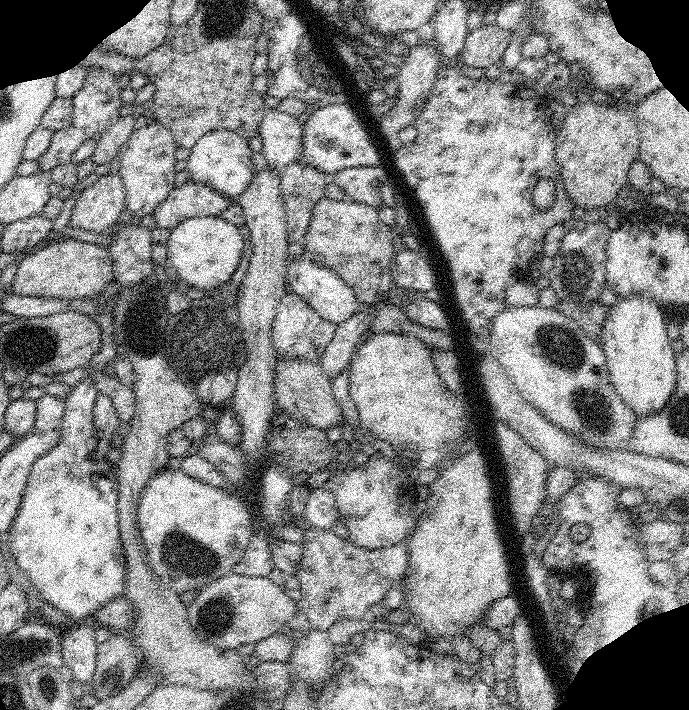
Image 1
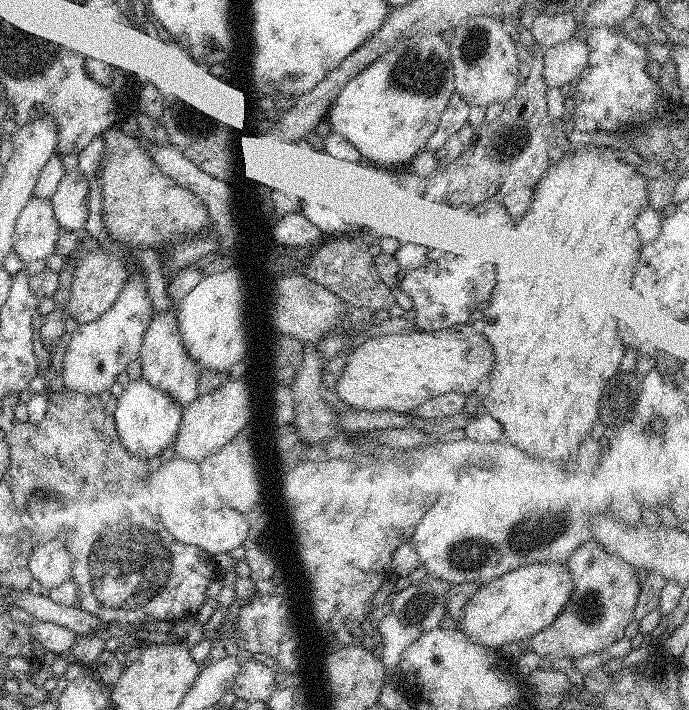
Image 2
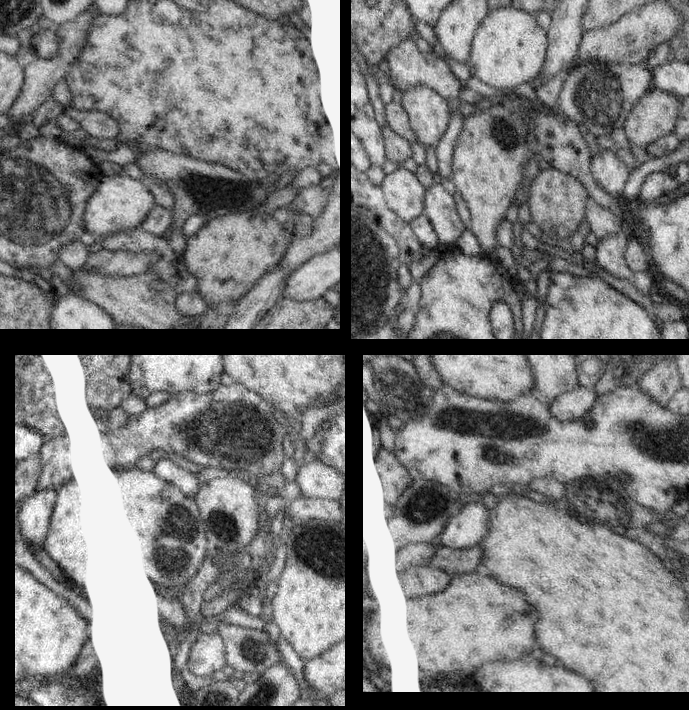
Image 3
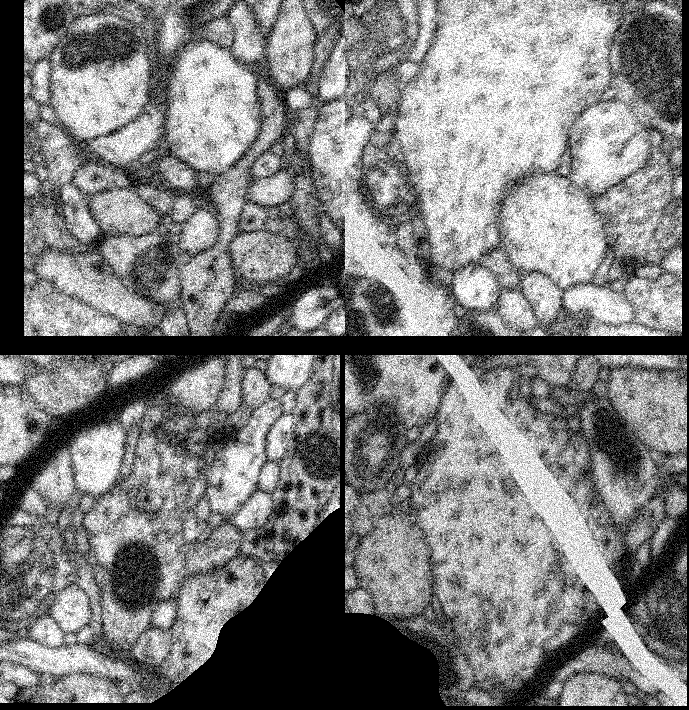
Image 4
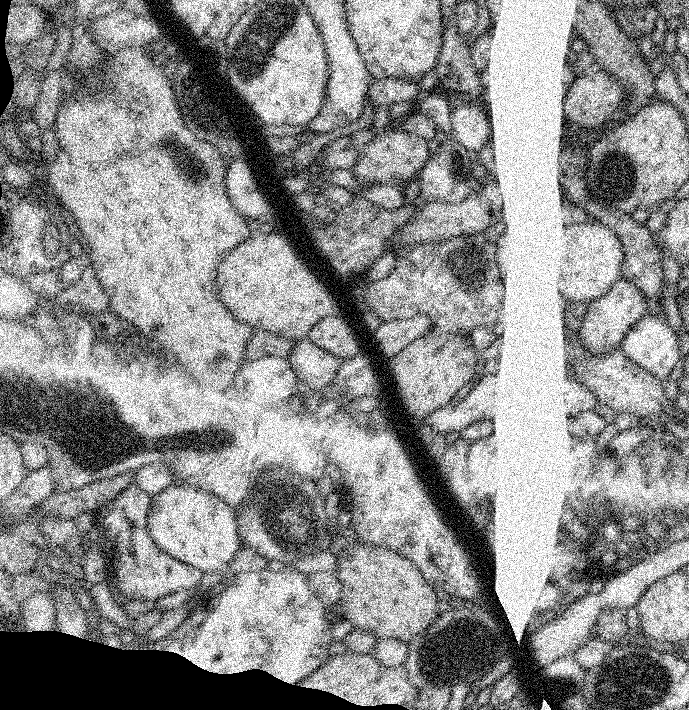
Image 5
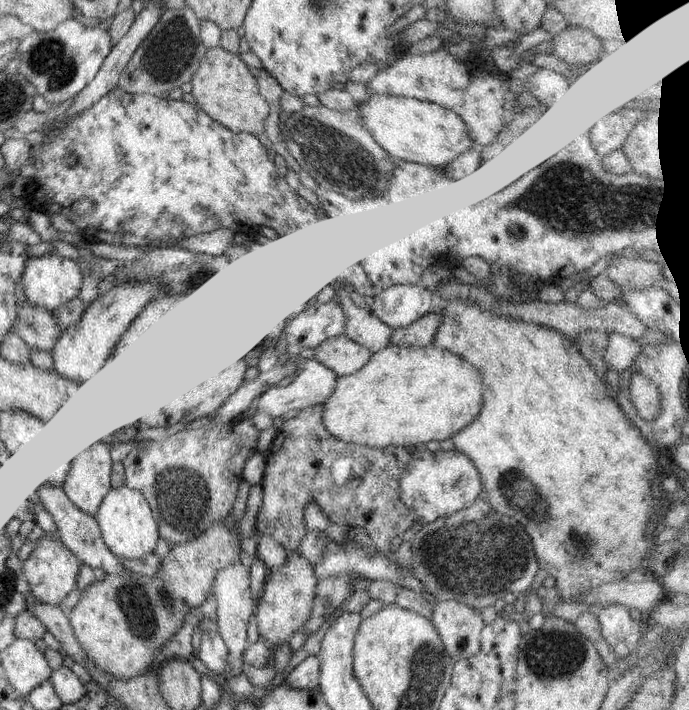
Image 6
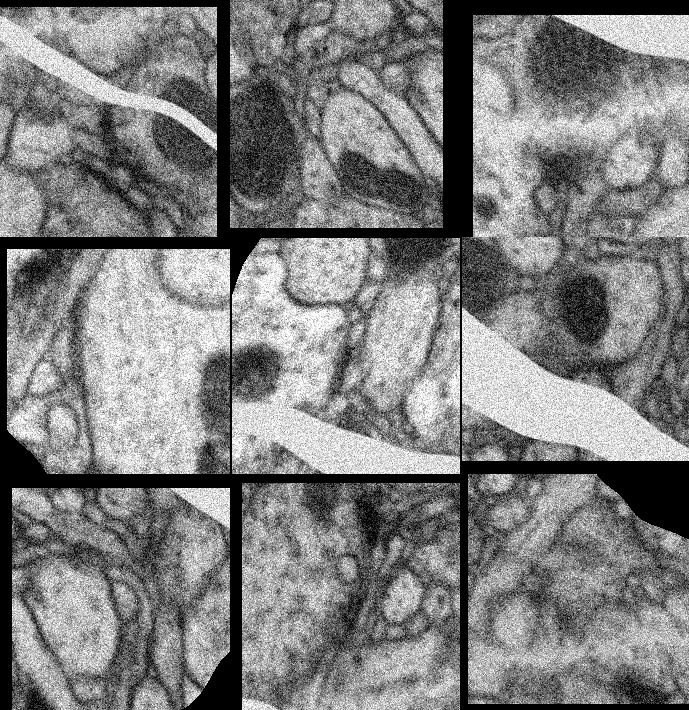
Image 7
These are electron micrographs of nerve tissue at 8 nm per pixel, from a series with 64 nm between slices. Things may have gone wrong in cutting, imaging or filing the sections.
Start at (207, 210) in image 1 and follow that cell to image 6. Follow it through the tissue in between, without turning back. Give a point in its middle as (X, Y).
(88, 483)

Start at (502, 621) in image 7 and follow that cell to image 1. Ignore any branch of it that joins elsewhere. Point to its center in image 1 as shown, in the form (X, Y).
(221, 159)

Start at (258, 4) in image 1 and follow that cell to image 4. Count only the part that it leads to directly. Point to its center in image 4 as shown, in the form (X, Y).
(71, 611)

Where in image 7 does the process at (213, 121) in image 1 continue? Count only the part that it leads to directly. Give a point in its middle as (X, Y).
(599, 550)

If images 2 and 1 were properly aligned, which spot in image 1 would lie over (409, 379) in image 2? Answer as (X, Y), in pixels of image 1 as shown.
(405, 385)

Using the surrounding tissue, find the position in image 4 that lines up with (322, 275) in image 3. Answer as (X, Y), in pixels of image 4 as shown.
(607, 307)

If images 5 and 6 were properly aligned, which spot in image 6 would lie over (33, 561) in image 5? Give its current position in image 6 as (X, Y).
(548, 49)

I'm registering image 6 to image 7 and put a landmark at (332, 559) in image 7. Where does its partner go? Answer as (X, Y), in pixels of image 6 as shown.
(94, 189)

